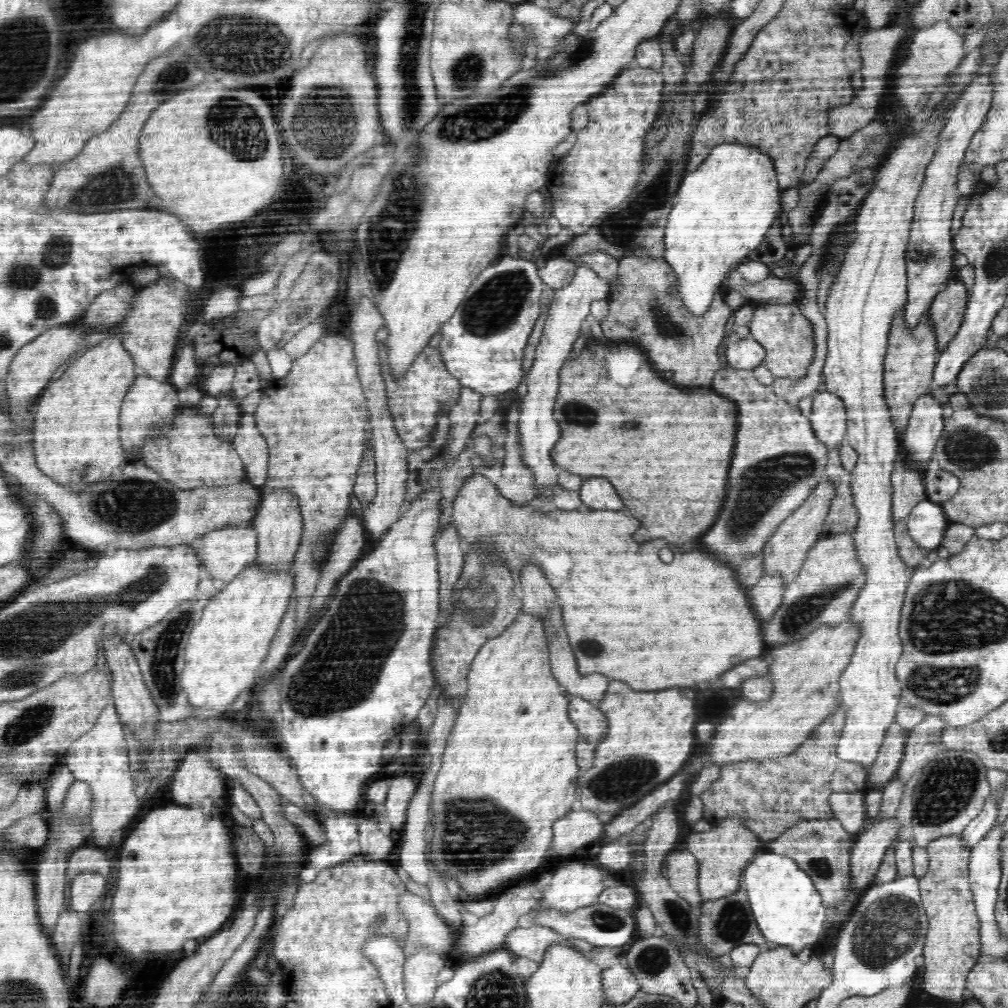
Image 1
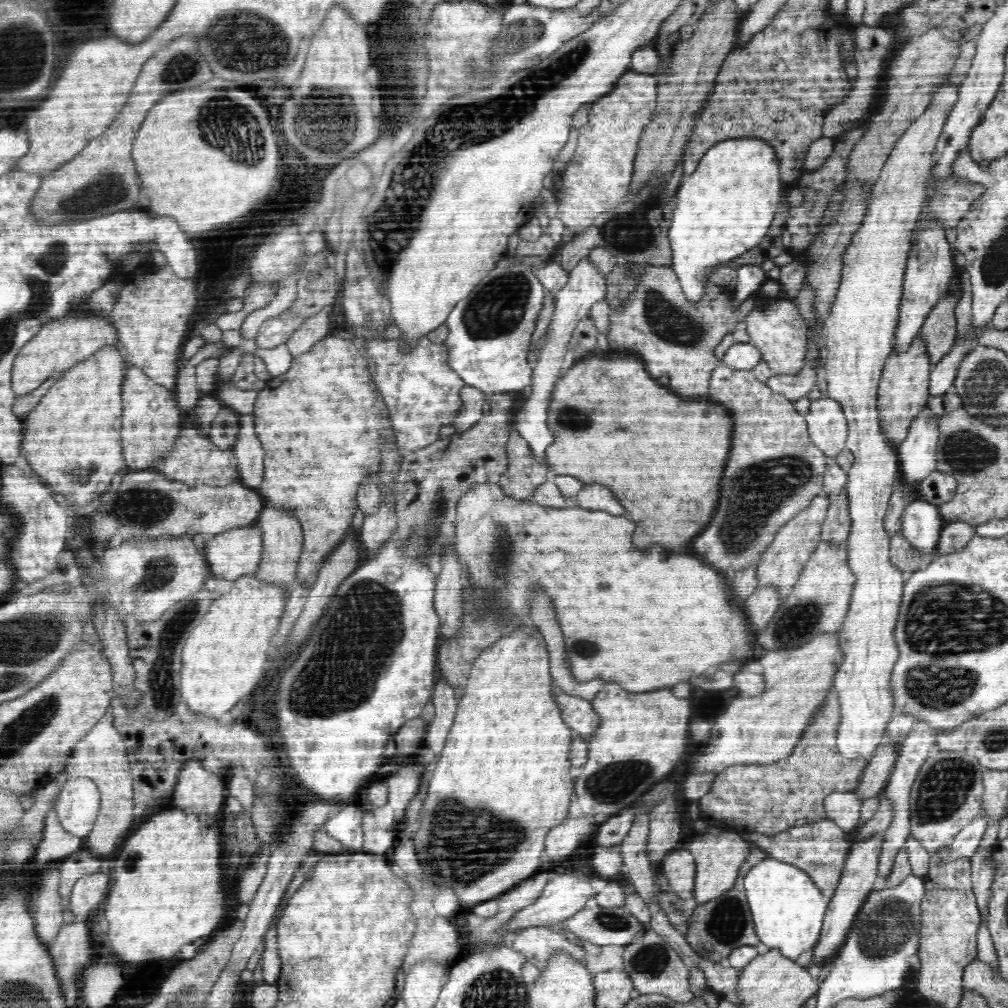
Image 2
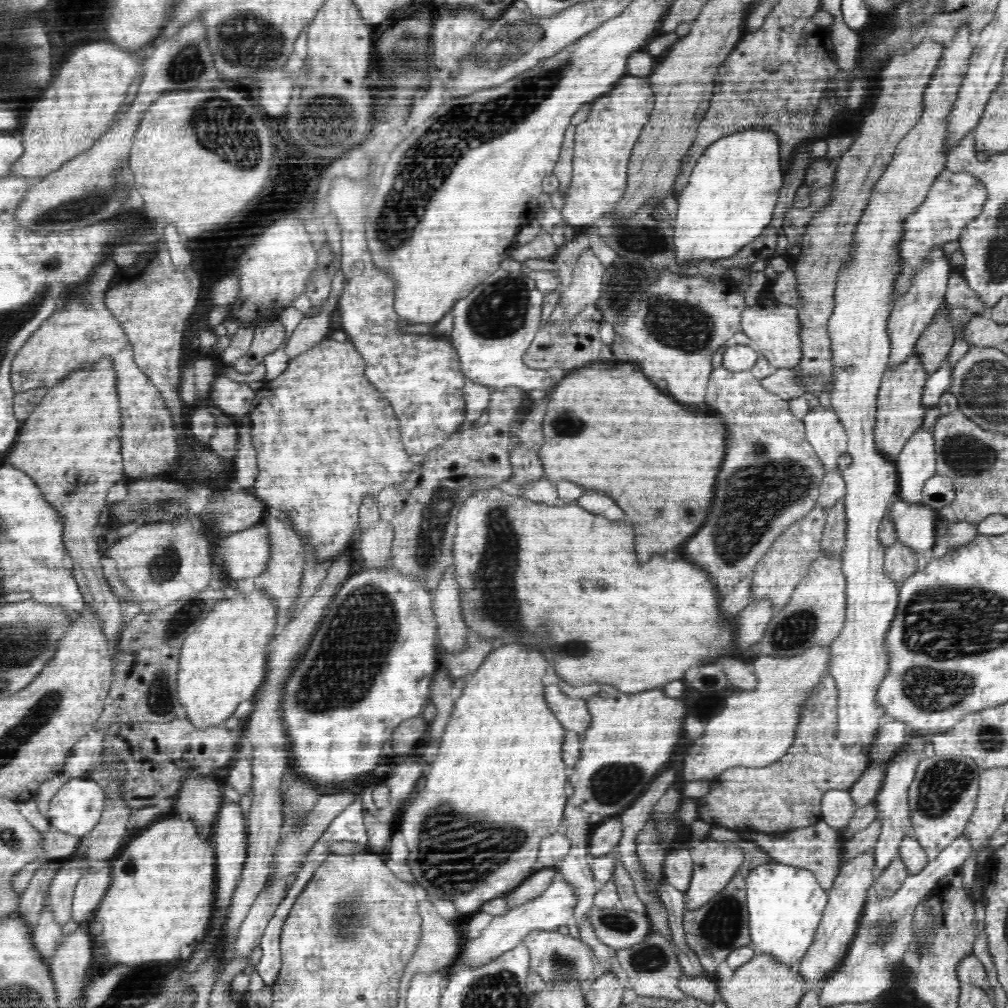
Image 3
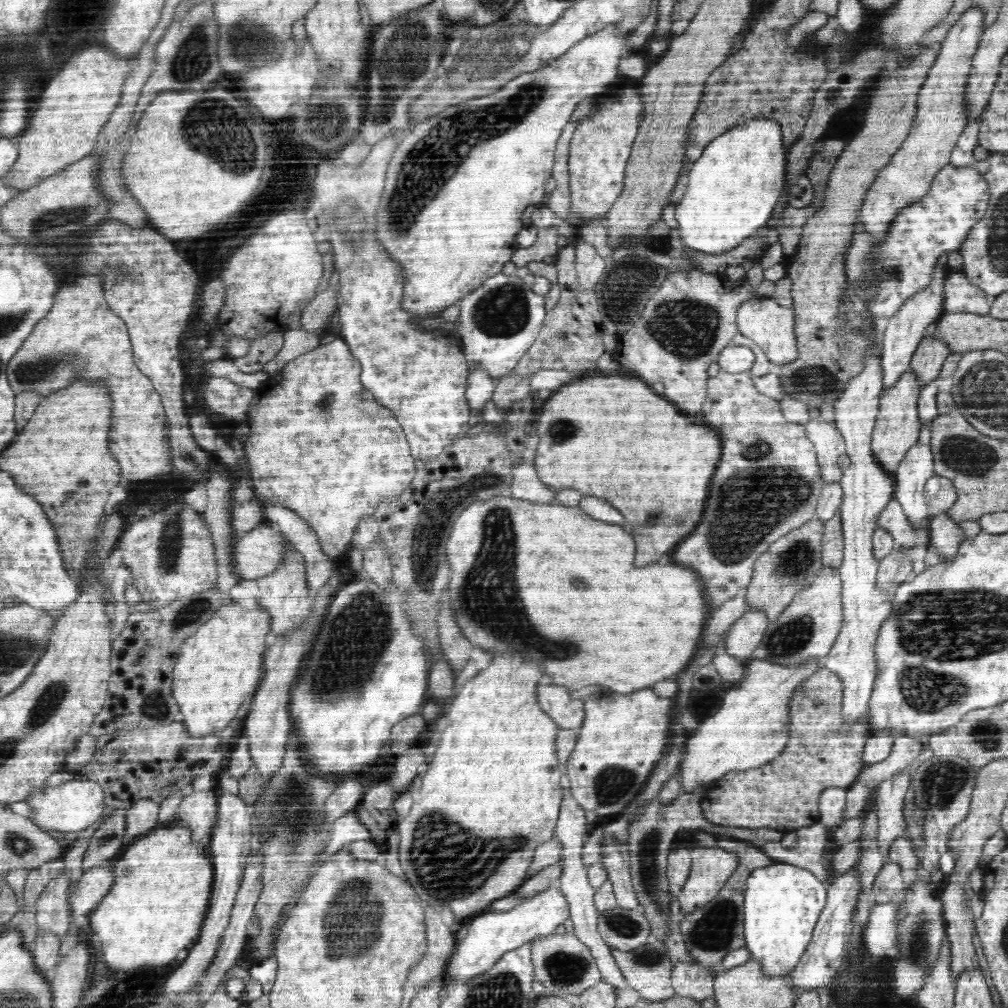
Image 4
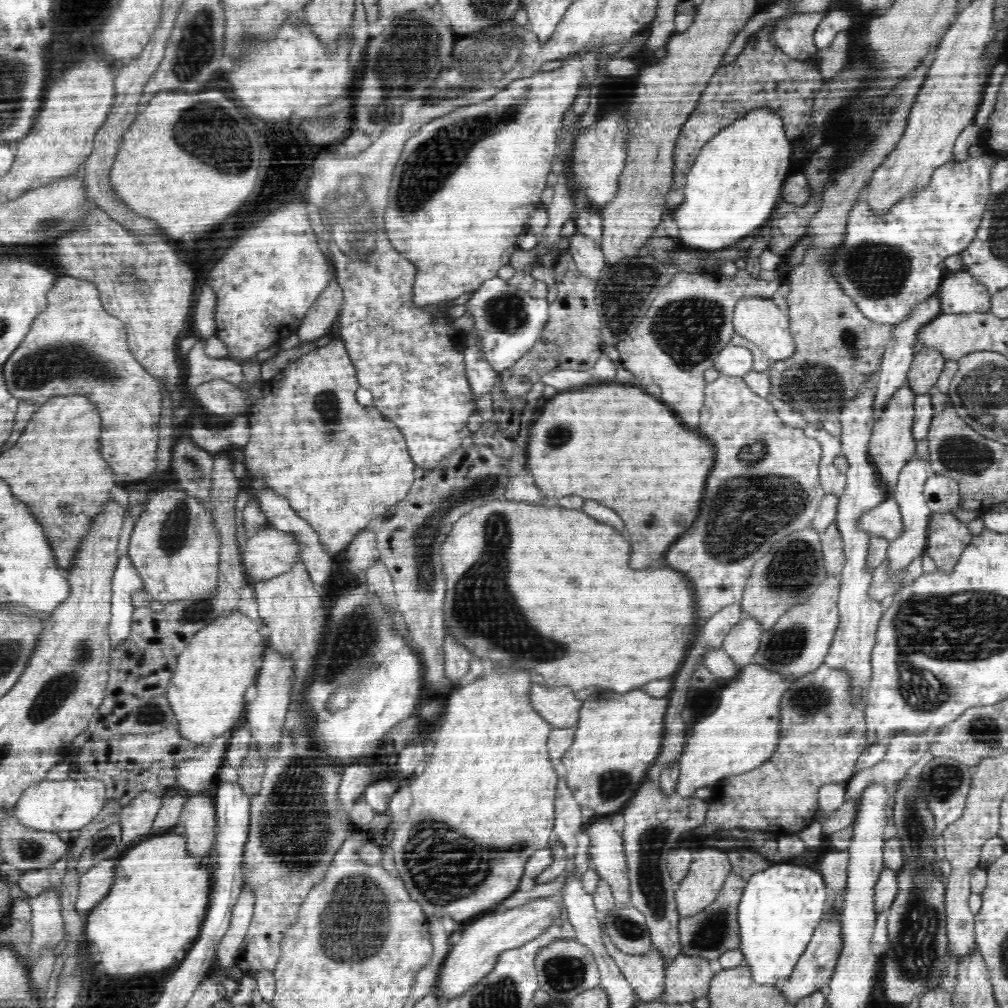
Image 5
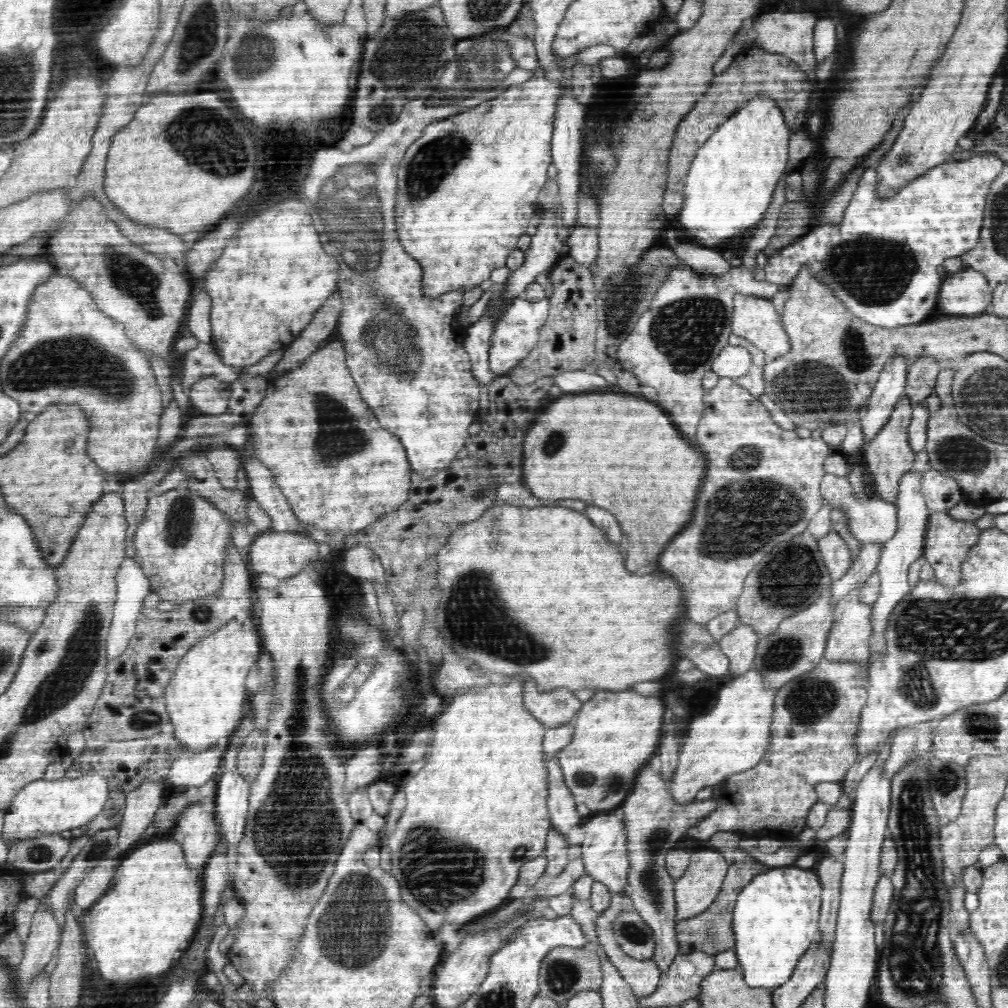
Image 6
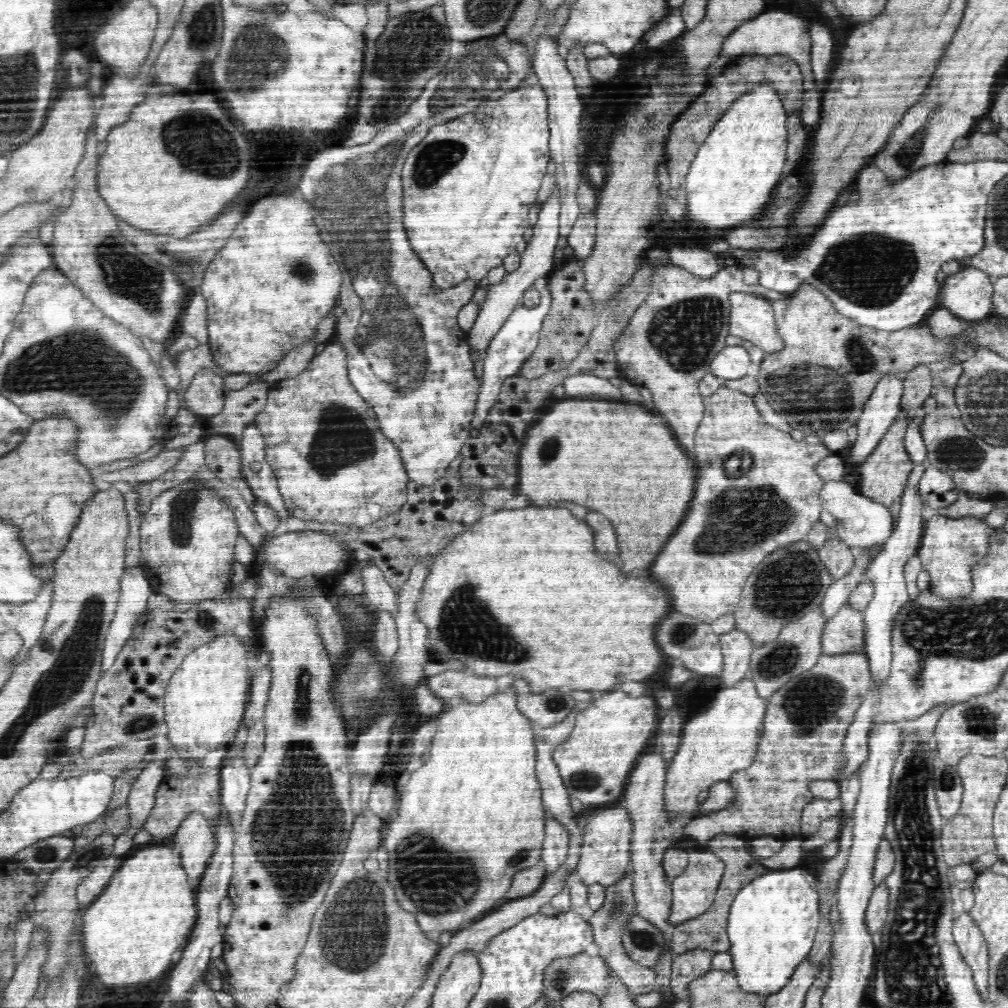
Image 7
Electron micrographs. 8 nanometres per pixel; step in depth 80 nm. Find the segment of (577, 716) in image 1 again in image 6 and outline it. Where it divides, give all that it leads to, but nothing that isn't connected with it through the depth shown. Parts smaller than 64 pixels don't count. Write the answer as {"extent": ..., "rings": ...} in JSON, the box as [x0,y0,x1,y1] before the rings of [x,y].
{"extent":[522,682,584,728],"rings":[[[526,682],[522,698],[526,710],[547,728],[574,722],[576,714],[584,704],[568,688],[538,691],[537,684],[534,682]]]}

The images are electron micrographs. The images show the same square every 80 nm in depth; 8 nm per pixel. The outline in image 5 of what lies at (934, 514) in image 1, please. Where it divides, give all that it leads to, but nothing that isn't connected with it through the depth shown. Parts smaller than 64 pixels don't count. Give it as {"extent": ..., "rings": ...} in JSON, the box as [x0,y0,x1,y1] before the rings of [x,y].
{"extent":[858,496,903,540],"rings":[[[888,496],[874,510],[866,512],[858,527],[868,531],[869,537],[886,537],[888,540],[894,540],[903,533],[902,515],[899,509],[898,501],[893,496]]]}

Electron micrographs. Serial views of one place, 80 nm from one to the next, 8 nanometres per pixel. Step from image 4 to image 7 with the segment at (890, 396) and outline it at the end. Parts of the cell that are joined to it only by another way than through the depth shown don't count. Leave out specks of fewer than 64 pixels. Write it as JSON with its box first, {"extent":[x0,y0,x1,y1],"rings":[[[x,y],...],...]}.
{"extent":[856,408,914,526],"rings":[[[900,408],[894,422],[890,424],[886,430],[886,434],[879,440],[878,447],[870,452],[870,455],[860,465],[859,481],[856,486],[857,492],[862,496],[874,502],[884,504],[892,515],[893,526],[896,526],[896,522],[898,522],[902,492],[904,492],[909,474],[912,472],[914,466],[905,446],[905,434],[909,420],[910,414],[906,413],[905,409]]]}

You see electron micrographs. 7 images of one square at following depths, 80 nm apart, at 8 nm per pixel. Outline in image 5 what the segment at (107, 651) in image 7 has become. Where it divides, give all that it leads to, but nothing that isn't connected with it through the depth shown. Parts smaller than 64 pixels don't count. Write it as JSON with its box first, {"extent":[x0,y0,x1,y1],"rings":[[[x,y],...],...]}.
{"extent":[108,557,144,649],"rings":[[[119,557],[112,582],[111,621],[108,626],[110,645],[114,649],[120,646],[130,634],[131,620],[135,610],[132,596],[144,588],[144,581],[130,557]]]}

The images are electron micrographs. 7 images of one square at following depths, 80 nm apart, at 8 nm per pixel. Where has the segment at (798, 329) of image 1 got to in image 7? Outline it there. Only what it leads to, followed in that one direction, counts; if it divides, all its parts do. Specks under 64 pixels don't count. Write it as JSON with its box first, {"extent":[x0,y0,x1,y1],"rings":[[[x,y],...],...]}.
{"extent":[729,293,784,355],"rings":[[[734,293],[730,297],[729,334],[761,348],[767,355],[784,349],[772,302],[762,296]]]}

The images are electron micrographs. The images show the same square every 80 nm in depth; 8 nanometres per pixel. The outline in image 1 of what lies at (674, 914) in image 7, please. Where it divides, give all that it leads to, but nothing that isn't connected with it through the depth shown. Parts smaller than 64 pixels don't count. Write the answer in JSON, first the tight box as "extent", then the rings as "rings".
{"extent":[687,815,764,901],"rings":[[[740,815],[724,818],[714,827],[700,826],[688,836],[687,849],[697,858],[699,864],[699,891],[701,898],[712,901],[729,897],[741,886],[742,872],[748,862],[764,849],[763,841],[746,825]]]}

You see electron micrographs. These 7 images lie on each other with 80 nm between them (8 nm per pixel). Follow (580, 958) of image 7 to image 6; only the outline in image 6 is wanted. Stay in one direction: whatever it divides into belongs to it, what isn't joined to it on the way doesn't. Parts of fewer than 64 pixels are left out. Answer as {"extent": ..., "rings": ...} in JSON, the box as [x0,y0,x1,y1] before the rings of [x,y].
{"extent":[538,946,602,1006],"rings":[[[556,946],[542,960],[538,978],[539,995],[560,1002],[560,1006],[566,1006],[567,1000],[570,1000],[572,996],[579,992],[588,990],[601,992],[602,967],[600,967],[600,961],[598,961],[598,954],[589,951],[587,947]]]}

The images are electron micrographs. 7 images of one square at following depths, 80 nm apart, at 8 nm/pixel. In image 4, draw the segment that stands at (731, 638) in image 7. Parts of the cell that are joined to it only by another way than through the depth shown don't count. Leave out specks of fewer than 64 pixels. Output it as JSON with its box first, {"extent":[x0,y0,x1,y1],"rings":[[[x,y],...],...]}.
{"extent":[726,609,769,662],"rings":[[[748,609],[732,626],[726,638],[728,654],[746,662],[751,660],[754,650],[758,648],[769,625],[768,617],[761,610]]]}

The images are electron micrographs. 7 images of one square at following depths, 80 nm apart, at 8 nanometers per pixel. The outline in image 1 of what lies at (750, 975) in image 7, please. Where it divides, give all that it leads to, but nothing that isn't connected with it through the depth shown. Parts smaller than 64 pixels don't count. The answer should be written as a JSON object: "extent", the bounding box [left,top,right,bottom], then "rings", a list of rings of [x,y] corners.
{"extent":[741,849,826,954],"rings":[[[765,849],[758,852],[742,872],[741,888],[744,888],[748,895],[751,911],[758,928],[760,928],[760,933],[771,947],[792,947],[792,951],[797,954],[806,946],[813,947],[824,941],[826,907],[822,903],[821,894],[816,890],[813,879],[797,865],[796,859],[790,857],[790,855]]]}

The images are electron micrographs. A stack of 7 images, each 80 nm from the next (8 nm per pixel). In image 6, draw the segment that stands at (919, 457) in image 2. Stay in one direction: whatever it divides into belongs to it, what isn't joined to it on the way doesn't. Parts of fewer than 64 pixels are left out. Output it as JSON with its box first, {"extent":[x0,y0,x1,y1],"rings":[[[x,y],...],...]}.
{"extent":[873,470,930,656],"rings":[[[908,470],[900,480],[899,493],[897,496],[897,529],[894,536],[884,543],[883,551],[878,561],[875,572],[880,577],[880,594],[873,602],[873,656],[878,656],[884,650],[883,631],[886,630],[890,612],[898,602],[902,602],[902,598],[910,592],[908,585],[908,568],[915,560],[922,560],[925,534],[927,533],[928,519],[930,510],[927,507],[925,498],[921,491],[922,474]]]}

